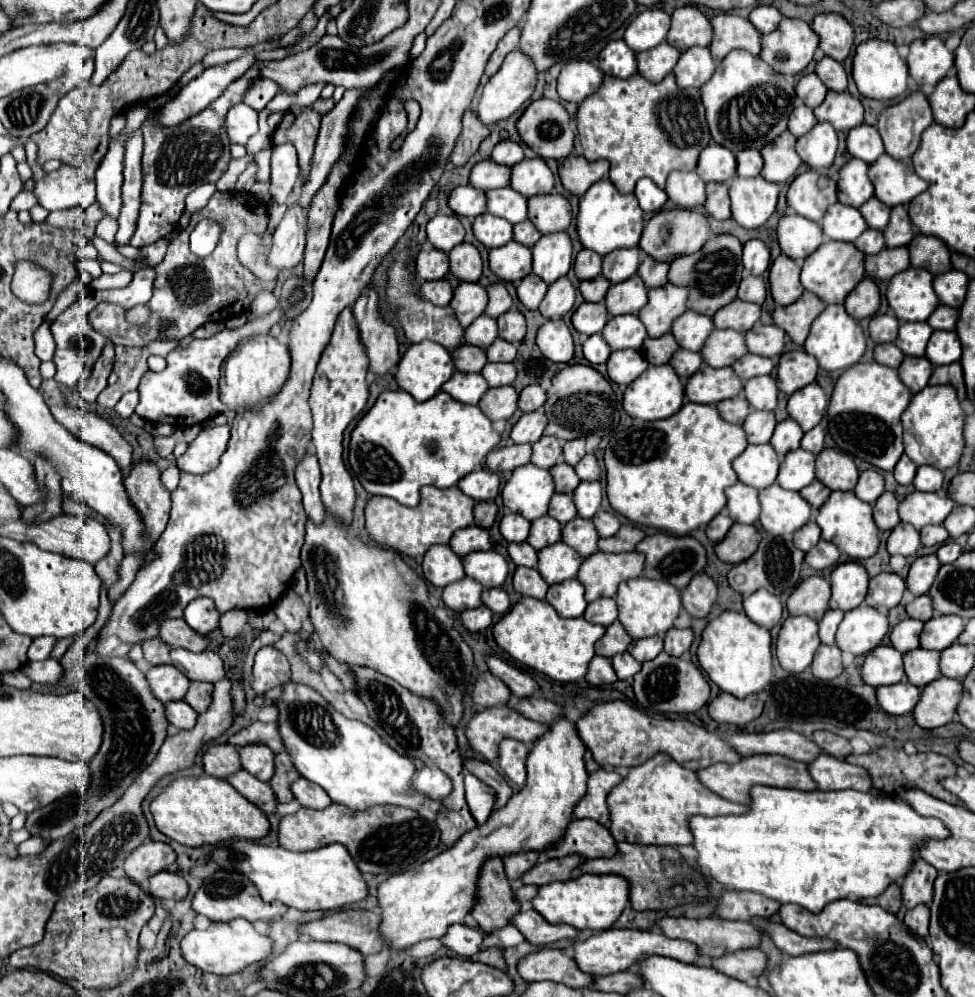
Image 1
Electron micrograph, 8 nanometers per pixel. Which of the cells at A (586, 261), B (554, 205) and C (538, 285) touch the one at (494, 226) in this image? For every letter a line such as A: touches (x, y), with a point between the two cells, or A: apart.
A: apart
B: apart
C: apart

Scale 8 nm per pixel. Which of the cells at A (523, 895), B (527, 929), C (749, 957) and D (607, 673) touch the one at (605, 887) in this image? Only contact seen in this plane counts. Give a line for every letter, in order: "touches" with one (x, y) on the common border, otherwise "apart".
A: touches (534, 896)
B: touches (554, 923)
C: apart
D: apart

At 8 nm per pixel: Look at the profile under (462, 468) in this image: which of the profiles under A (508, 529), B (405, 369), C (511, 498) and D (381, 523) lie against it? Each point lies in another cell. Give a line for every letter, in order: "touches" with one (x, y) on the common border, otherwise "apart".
A: apart
B: touches (417, 399)
C: apart
D: touches (419, 495)

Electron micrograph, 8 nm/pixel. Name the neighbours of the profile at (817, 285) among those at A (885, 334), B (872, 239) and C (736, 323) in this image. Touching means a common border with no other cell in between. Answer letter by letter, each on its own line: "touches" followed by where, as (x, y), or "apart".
A: apart
B: touches (858, 249)
C: apart

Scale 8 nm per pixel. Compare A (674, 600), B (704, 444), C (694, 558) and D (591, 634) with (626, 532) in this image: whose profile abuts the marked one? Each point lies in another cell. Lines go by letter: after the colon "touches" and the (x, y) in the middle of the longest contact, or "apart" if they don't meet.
A: apart
B: touches (633, 523)
C: touches (639, 541)
D: apart

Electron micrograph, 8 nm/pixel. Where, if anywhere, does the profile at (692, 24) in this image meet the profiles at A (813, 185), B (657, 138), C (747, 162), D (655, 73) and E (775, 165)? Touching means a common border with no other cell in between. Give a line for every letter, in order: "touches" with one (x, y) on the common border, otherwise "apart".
A: apart
B: apart
C: apart
D: touches (673, 46)
E: apart

